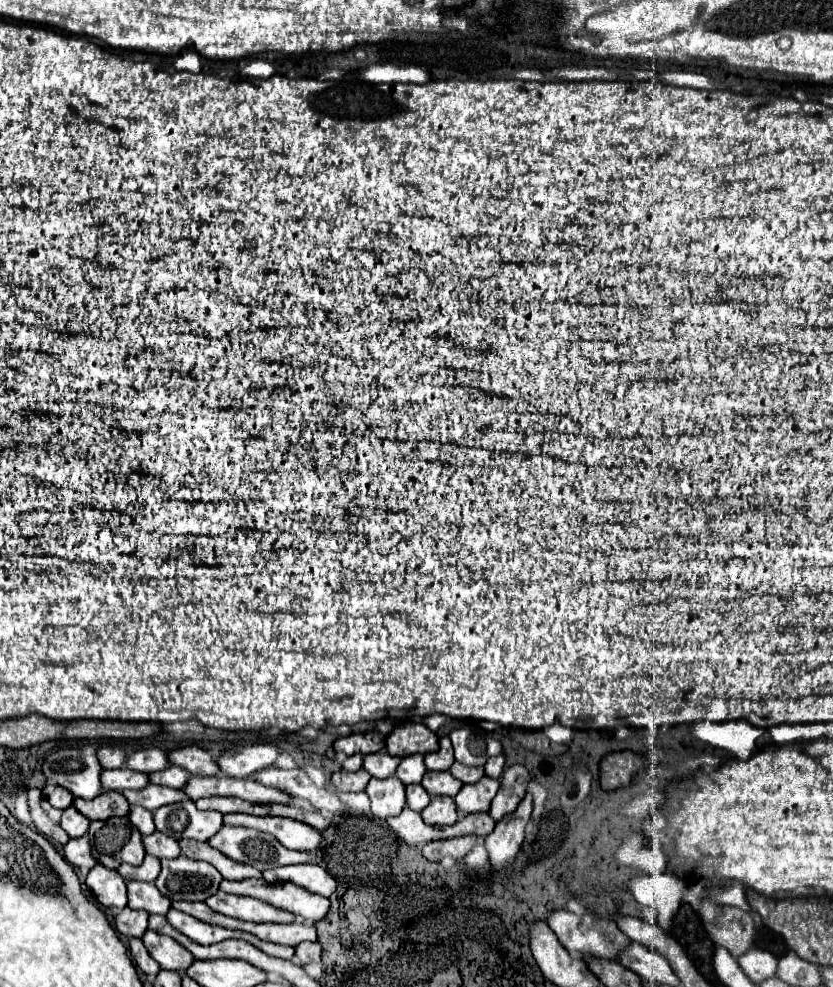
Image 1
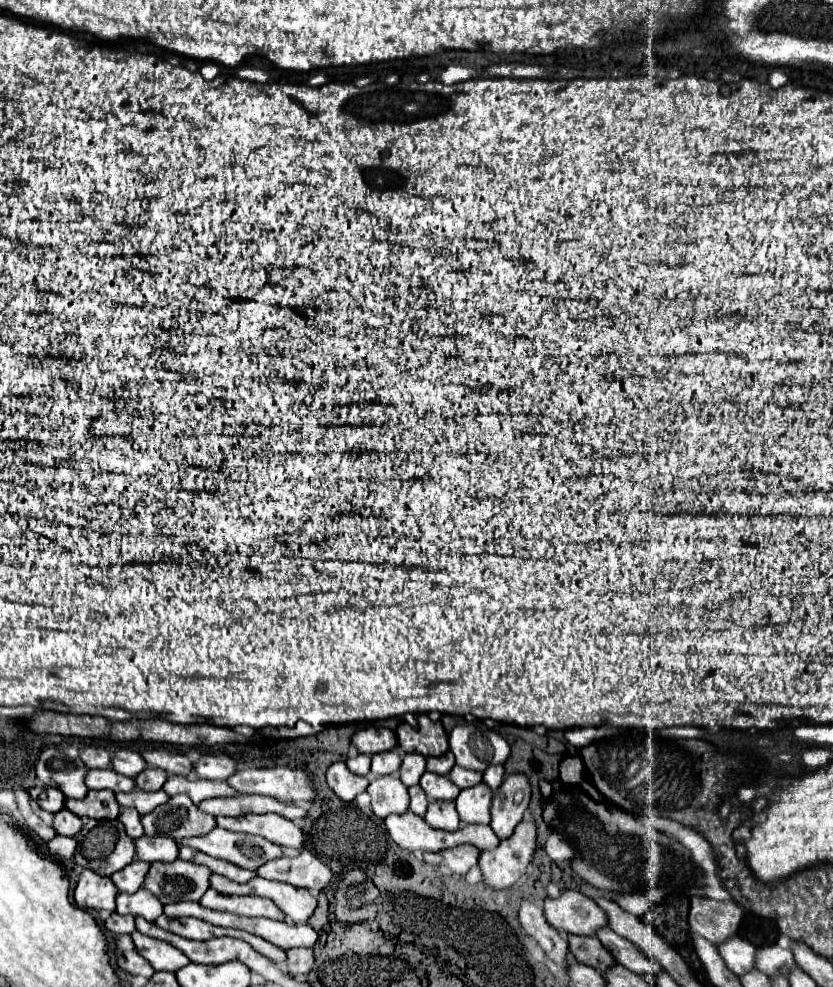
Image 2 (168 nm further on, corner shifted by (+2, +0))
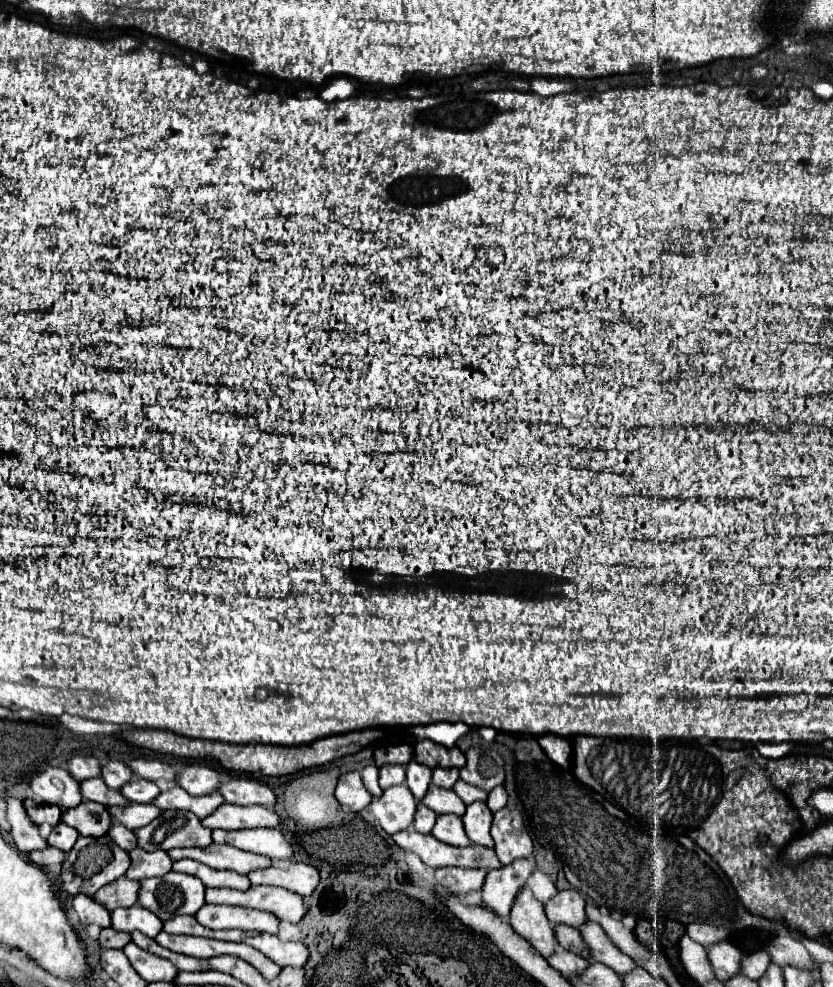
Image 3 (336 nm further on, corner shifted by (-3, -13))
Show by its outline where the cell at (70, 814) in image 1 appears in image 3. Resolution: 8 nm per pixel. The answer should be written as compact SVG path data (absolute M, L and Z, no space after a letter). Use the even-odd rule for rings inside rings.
M58 823L58 825L52 829L52 833L48 835L46 841L48 841L48 845L58 847L60 851L68 853L68 851L74 847L76 839L78 839L78 831L76 831L74 827L68 827L68 825L64 825L64 823Z

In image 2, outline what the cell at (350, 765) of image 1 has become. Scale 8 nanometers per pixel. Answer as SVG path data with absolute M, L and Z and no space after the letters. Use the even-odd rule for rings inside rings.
M359 754L347 760L347 768L359 776L369 776L369 764L371 764L371 756L365 756L365 754Z

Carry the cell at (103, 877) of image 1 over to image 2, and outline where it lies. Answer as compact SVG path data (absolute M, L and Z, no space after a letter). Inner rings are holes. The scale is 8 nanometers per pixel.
M83 870L75 888L75 902L85 910L109 910L115 912L117 886L113 886L111 878L93 874L91 870Z

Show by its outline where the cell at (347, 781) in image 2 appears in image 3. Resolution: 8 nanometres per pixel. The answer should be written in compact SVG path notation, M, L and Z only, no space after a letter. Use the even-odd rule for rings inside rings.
M348 771L340 775L336 787L336 799L350 811L362 811L370 805L372 795L366 791L360 771Z

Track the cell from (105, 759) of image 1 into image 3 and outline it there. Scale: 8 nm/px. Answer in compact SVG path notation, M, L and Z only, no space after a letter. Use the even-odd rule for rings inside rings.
M72 757L68 761L68 771L74 775L74 779L90 779L90 777L100 777L100 761L96 757Z

